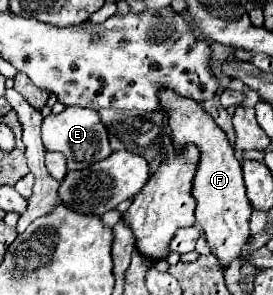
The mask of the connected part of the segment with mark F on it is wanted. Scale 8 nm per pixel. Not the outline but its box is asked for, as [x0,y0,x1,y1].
[160,89,252,265]

